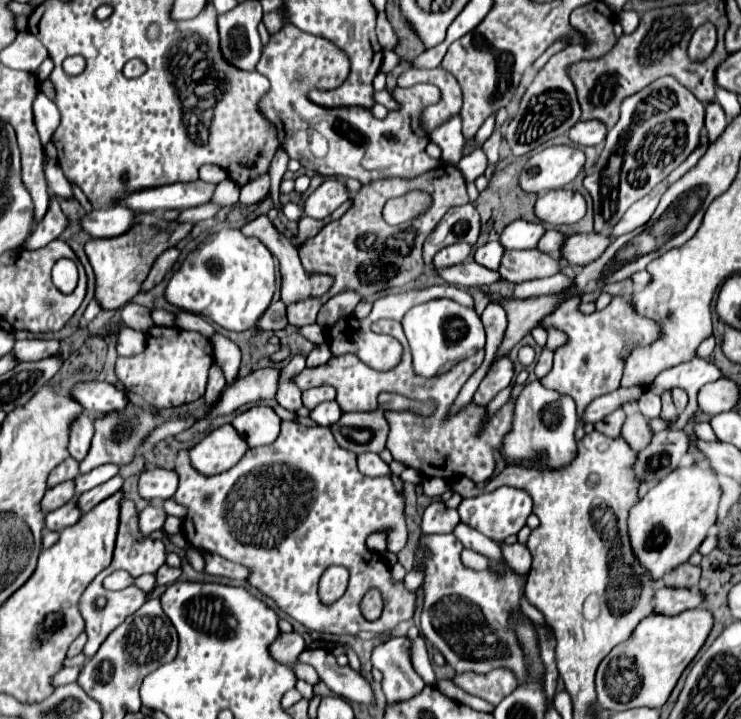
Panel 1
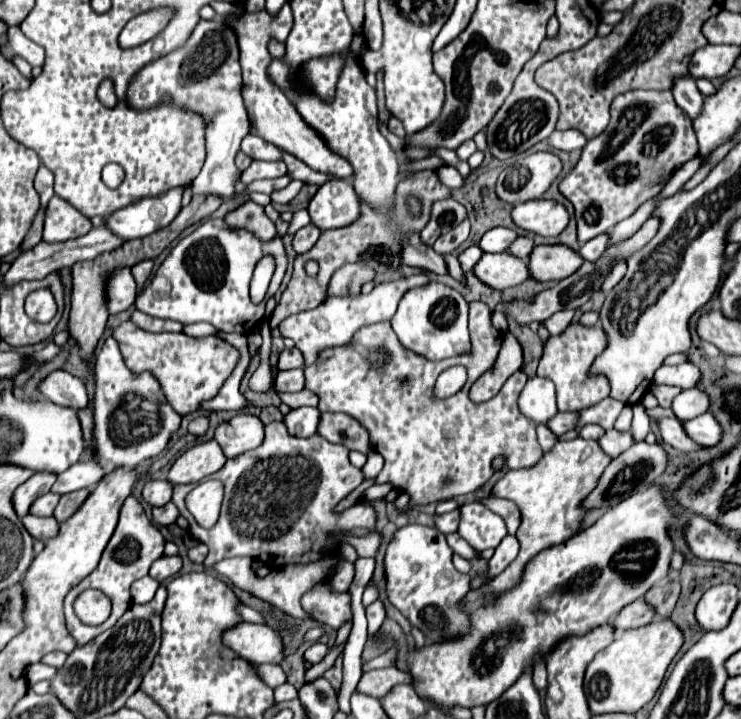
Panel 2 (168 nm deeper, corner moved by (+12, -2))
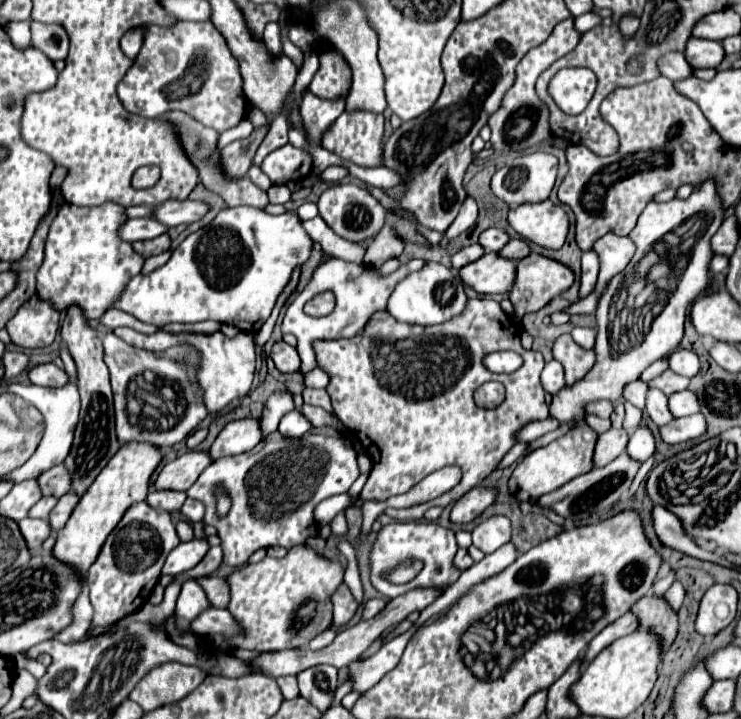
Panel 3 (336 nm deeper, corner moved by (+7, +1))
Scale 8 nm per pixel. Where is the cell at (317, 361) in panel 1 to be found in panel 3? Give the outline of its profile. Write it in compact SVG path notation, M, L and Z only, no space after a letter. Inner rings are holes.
M279 341L271 349L271 359L281 373L295 373L301 367L301 357L295 347Z

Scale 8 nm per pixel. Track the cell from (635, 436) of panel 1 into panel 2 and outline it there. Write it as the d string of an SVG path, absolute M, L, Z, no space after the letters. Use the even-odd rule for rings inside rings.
M606 430L606 434L598 440L602 450L610 456L610 458L616 458L620 456L626 448L630 448L634 444L632 440L632 434L630 432L618 432L618 430Z

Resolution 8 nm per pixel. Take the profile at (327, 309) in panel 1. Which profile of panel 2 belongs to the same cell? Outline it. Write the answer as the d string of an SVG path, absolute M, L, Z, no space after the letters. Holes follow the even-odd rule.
M346 264L333 274L328 294L361 292L362 284L374 280L374 276L376 272L372 272L372 268L364 268L364 264Z

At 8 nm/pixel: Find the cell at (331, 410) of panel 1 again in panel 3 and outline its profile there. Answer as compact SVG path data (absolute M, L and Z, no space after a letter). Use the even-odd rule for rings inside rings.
M297 409L289 411L289 413L281 419L281 423L279 423L279 431L285 433L285 437L301 437L301 435L309 433L311 429L313 429L313 425L311 425L311 423L307 421L307 417L305 417L301 411L297 411Z

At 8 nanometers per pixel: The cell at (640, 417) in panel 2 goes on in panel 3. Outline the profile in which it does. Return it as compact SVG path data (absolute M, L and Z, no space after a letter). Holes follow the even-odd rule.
M641 425L635 429L635 433L629 439L627 453L637 461L647 461L655 451L655 437L647 425Z

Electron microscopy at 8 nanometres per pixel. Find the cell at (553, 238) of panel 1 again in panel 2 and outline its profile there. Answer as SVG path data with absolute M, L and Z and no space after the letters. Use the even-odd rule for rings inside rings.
M516 238L506 252L512 252L512 256L518 256L520 260L526 260L530 256L532 248L534 248L534 242L530 238Z

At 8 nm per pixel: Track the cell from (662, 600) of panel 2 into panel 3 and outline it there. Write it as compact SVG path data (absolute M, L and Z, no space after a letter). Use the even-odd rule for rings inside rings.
M649 593L641 601L637 601L631 611L639 617L641 627L645 627L645 629L663 637L663 649L667 649L673 643L673 639L677 635L679 617L669 607L665 597Z

